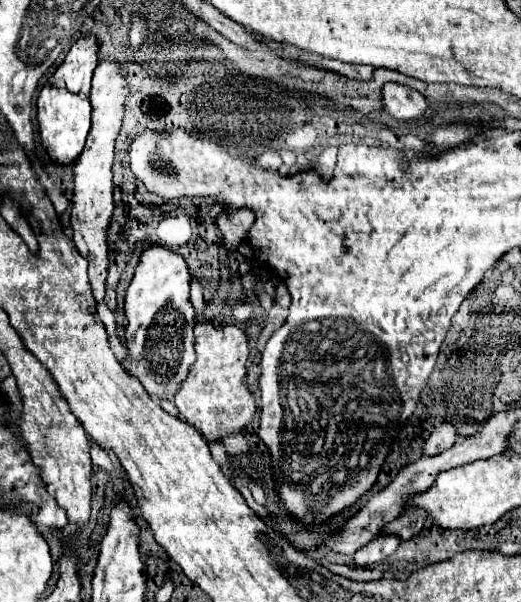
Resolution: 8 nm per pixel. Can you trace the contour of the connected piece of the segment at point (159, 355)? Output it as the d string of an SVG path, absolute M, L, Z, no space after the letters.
M150 244L136 268L136 274L126 292L126 346L130 358L124 360L126 370L136 376L148 394L172 398L178 390L178 382L186 378L190 364L194 362L194 308L188 300L190 274L182 254Z

